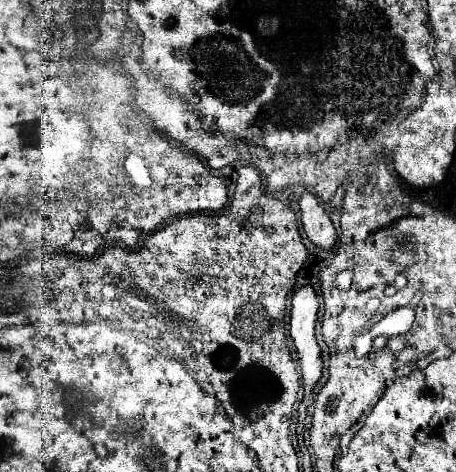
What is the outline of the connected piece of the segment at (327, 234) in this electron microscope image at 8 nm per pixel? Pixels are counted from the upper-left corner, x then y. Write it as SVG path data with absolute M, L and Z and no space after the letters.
M305 193L299 205L301 205L301 223L309 241L317 245L319 249L329 251L337 241L337 233L325 209L319 205L317 197L311 193Z

